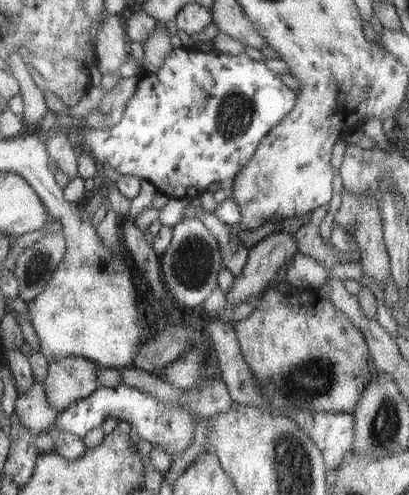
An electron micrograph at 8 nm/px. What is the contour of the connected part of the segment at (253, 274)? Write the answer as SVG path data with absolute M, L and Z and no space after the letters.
M284 231L273 232L255 247L250 248L249 261L247 261L243 273L234 277L233 285L227 293L227 301L235 304L236 307L241 302L247 301L251 296L259 297L259 295L262 295L264 291L276 282L277 273L281 271L281 267L287 265L294 258L293 255L299 252L299 244L297 244L295 234Z

